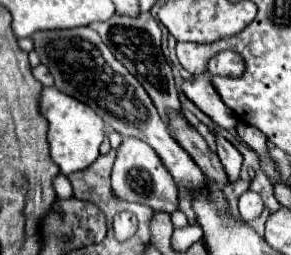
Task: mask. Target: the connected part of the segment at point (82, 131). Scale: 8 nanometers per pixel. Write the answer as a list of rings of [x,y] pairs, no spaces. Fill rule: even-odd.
[[[45,86],[39,96],[39,112],[49,124],[49,148],[51,148],[51,158],[57,162],[63,174],[71,174],[77,170],[87,168],[93,164],[99,156],[99,146],[105,138],[103,132],[103,120],[97,116],[87,104],[81,104],[79,100],[63,94],[55,86]]]

